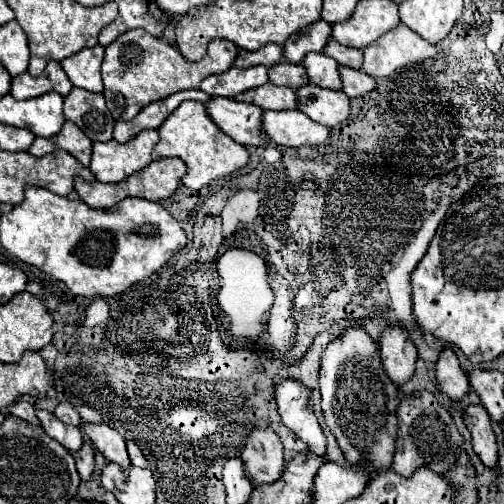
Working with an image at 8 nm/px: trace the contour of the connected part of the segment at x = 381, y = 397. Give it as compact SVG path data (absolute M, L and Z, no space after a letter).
M361 326L345 328L345 332L327 344L321 354L321 408L331 434L337 438L349 464L369 462L373 470L385 472L393 460L397 440L397 406L401 402L399 388L383 372L379 346Z

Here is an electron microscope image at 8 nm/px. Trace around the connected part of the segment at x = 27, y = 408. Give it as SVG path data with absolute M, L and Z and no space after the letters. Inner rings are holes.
M19 400L19 402L11 404L11 408L7 408L7 412L9 412L9 414L13 414L13 416L23 418L25 422L39 424L39 420L37 420L37 416L35 416L35 408L33 408L27 400Z

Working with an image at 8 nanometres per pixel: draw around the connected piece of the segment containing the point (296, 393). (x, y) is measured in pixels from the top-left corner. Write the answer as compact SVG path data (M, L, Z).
M285 378L275 384L275 402L281 422L307 444L309 452L323 456L327 440L309 404L309 390L301 382Z

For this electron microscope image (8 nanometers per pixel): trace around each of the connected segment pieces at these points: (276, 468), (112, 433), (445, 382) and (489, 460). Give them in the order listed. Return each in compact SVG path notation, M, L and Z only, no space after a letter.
M253 428L241 458L255 488L271 484L279 480L283 470L283 444L271 428Z
M83 424L83 432L93 442L93 446L107 458L107 462L115 462L121 468L131 466L125 440L117 430L107 424Z
M451 348L441 350L435 366L437 366L435 374L437 374L439 388L451 400L461 400L469 390L469 380L467 380L467 374L459 368L459 360L457 360L455 352Z
M469 404L463 410L463 422L471 432L471 444L481 462L489 468L497 464L497 440L491 430L491 418L483 406Z

